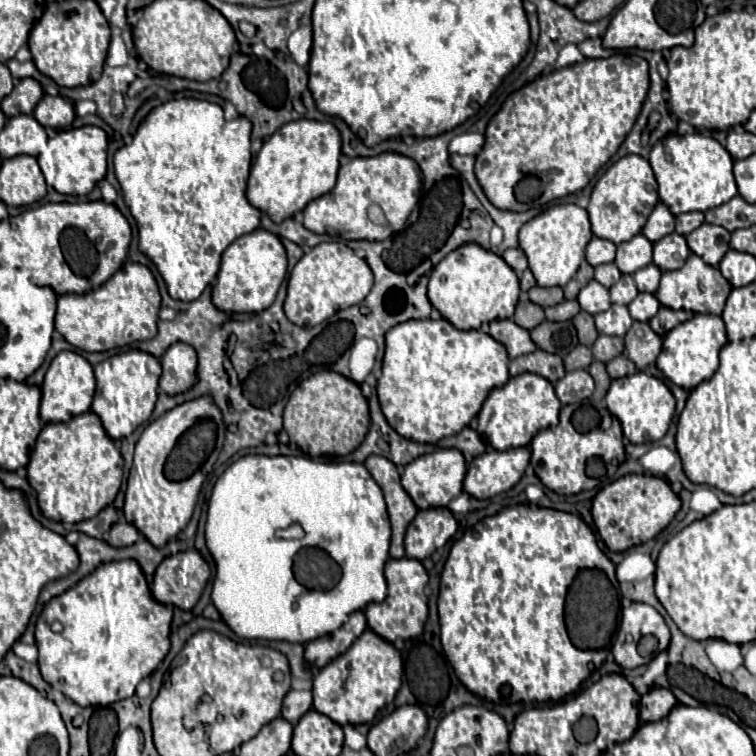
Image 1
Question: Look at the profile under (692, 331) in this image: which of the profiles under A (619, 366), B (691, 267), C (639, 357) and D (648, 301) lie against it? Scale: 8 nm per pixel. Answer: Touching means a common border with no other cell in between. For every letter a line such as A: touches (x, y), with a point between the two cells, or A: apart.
A: apart
B: touches (705, 313)
C: touches (660, 351)
D: apart

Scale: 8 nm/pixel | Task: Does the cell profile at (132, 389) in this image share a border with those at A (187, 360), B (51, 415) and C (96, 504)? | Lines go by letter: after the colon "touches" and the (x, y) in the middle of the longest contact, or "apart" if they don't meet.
A: touches (160, 375)
B: touches (95, 387)
C: touches (102, 425)

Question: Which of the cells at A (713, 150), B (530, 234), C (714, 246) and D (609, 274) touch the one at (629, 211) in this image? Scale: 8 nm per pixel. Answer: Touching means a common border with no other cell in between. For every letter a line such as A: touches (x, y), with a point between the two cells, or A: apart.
A: touches (654, 177)
B: touches (589, 221)
C: apart
D: apart

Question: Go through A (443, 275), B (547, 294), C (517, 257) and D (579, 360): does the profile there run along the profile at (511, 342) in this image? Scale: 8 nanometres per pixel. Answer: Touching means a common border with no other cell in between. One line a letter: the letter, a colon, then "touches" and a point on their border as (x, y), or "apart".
A: touches (500, 319)
B: apart
C: apart
D: apart

